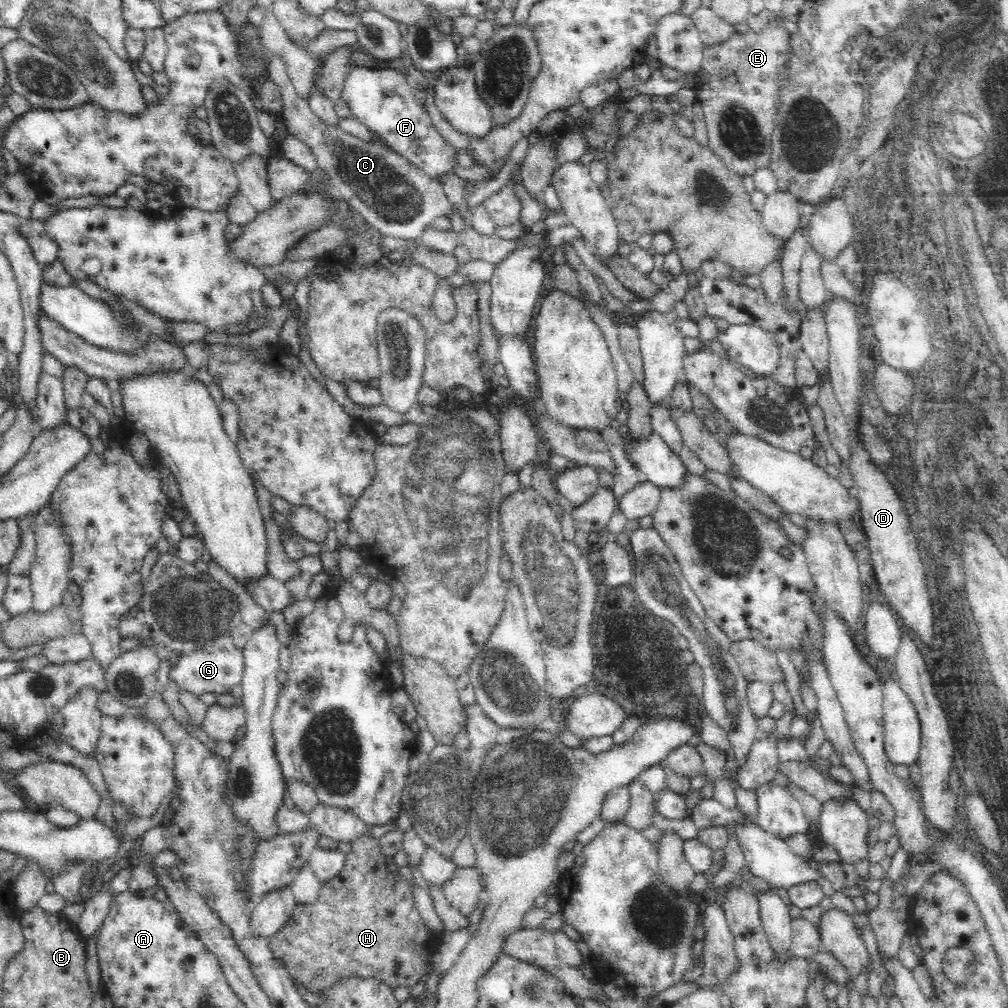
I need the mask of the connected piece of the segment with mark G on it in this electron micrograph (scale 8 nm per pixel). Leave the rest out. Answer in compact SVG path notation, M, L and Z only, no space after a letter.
M231 628L223 630L222 635L208 642L206 646L189 653L181 653L180 662L172 667L169 676L176 679L179 688L196 695L215 692L216 695L237 692L244 676L245 664L243 652L233 644Z

